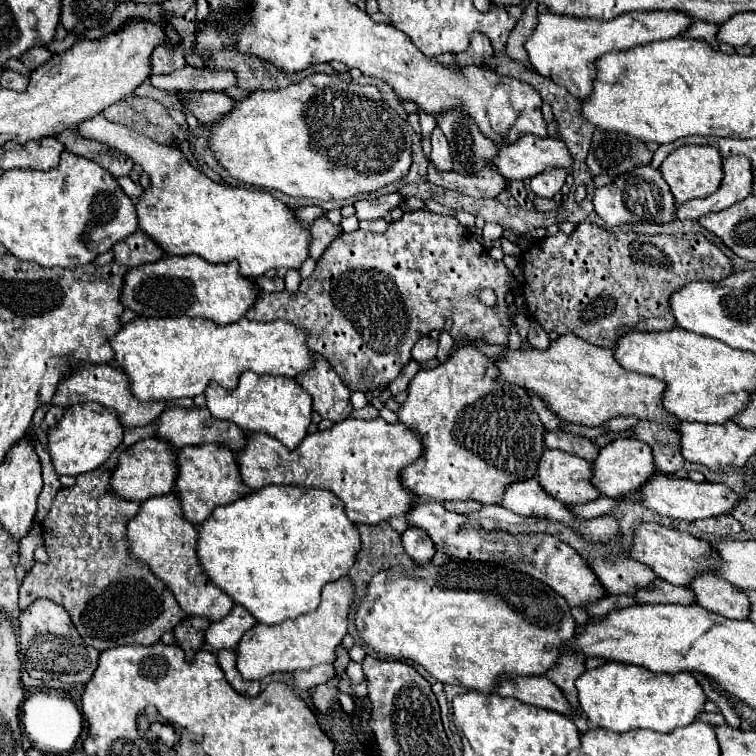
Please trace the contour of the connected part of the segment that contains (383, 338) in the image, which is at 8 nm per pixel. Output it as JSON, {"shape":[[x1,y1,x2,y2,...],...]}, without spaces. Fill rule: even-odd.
{"shape":[[416,210,416,212,406,212,398,222,392,222,388,224,388,230,382,232,382,234,376,234,376,232,364,232,364,230,354,230,350,234,342,232,328,248,326,252,318,258,318,264,316,264,316,270,312,272,312,276,308,280,304,280,298,288,296,294,288,294,288,292,276,292,276,294,268,294,268,292,262,292,262,296,258,298,258,302,254,304,254,308,248,310,246,318,248,320,262,320,262,322,272,322,272,320,288,320,288,322,294,322,298,326,304,326,308,332,310,332,310,338,308,338,308,344,318,352,322,354,330,366,336,370,336,374,340,376,340,380,350,388,350,390,360,390,360,392,370,392,370,390,376,390,378,386,384,386,384,384,390,384,402,370,402,366,406,366,412,356,410,356,410,350,412,346,426,334,430,334,432,330,438,330,442,332,444,330,444,320,450,316,454,320,452,328,450,328,450,336,454,340,462,338,462,336,468,336,468,338,484,338,488,344,508,344,508,332,510,332,510,318,508,318,508,306,504,302,504,296,508,294,510,286,508,282,512,280,512,272,504,266,504,262,496,262,488,256,488,250,472,236,470,232,470,240,468,240,468,230,452,216,440,216,440,214,434,214,430,210],[482,288,492,288,494,294,496,294,496,306,490,308,490,306,484,306,478,298,476,298,476,292,482,290]]}

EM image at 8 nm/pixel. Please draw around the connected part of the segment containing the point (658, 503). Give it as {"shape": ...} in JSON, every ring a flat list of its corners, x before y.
{"shape":[[656,474,648,486,642,486,640,502,646,508,650,508,662,516,694,522,698,518,732,514,736,504,740,502,740,496,734,490,730,490,726,484,714,484,714,482,700,482,698,484,698,482,692,482,690,478,678,480,678,478,668,476,668,474]]}

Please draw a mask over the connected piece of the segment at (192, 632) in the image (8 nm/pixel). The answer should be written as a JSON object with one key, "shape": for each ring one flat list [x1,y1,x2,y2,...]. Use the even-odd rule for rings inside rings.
{"shape":[[188,616,180,626,174,630,176,644,180,644,182,650,186,650,186,658,192,660,194,654,204,646,204,634,210,626,210,620,204,616]]}

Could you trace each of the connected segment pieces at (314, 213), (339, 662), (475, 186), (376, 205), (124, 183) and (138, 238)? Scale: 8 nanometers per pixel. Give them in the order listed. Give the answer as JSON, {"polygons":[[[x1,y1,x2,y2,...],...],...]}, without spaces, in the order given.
{"polygons":[[[306,206,306,208,296,210,296,216,298,216,298,220,300,220,304,226,312,226,312,222,314,222,318,216,322,216,322,214,324,214,324,210,320,210,318,206]],[[340,646,336,654,338,654,338,658,336,658,336,662,334,662,334,668,336,668,338,676,342,676,344,670,346,670,346,666,348,666,348,662,350,662,350,656,348,656,348,650,346,650,344,646]],[[430,137,422,139,422,148,429,162,428,165,428,182,442,186,446,190,456,190,460,194,472,196,472,198,494,198,498,196,502,190,506,190,508,180,500,178,500,174,496,170,492,170,490,166,486,166,484,170,464,176,458,172,440,172,432,166,430,160,431,142]],[[392,192,388,196,380,196,380,198,366,198,366,200,358,200,356,206,356,216,358,220,378,220,378,218,386,218,390,214,392,208,400,206,406,198,398,192]],[[120,176,120,178,118,178,118,184,122,186,122,190,124,190,134,202,138,202,138,198,140,198,140,194,142,194,142,186,140,186,140,184,132,182,130,176]],[[140,230,114,246,114,260,128,268,156,262,162,256,164,256,164,250,146,232,140,232]]]}

